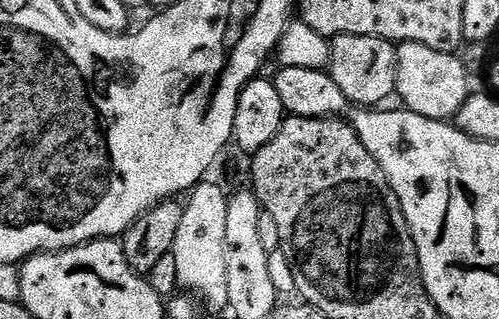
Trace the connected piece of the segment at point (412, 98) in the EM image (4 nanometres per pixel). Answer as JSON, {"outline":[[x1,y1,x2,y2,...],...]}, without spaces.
{"outline":[[398,44,397,49,397,91,396,95,406,109,423,118,452,121,471,95,469,72,460,60,460,55,451,52,431,50,422,44]]}

